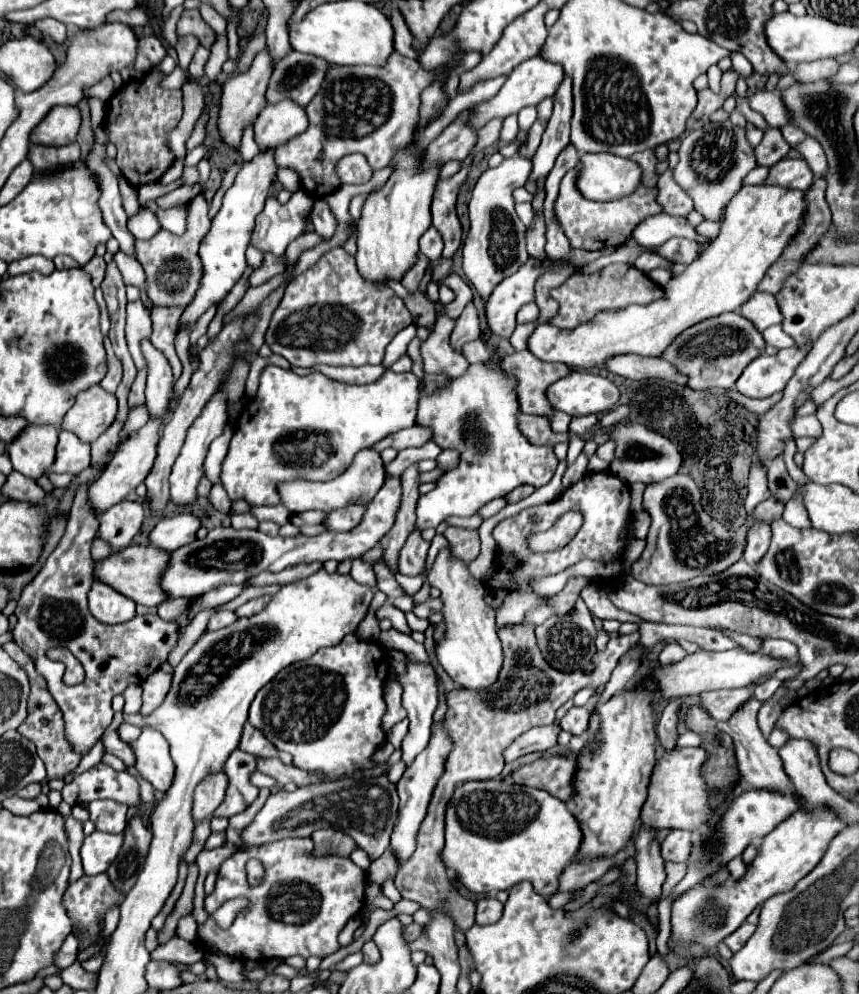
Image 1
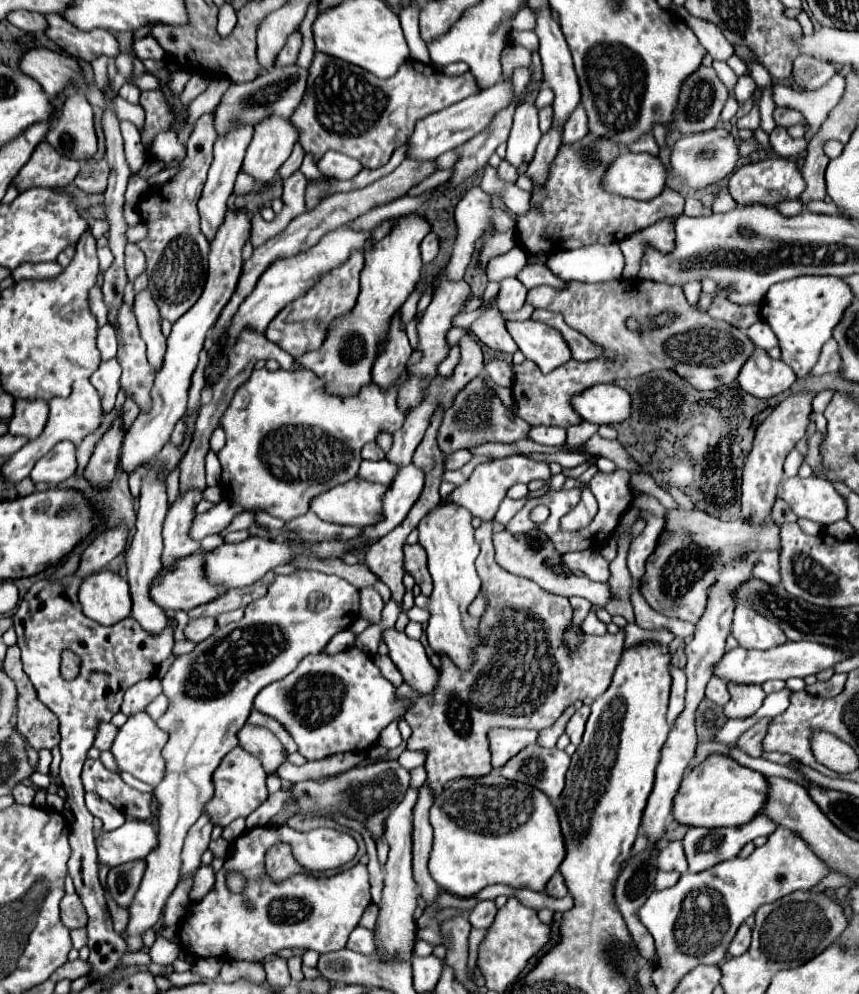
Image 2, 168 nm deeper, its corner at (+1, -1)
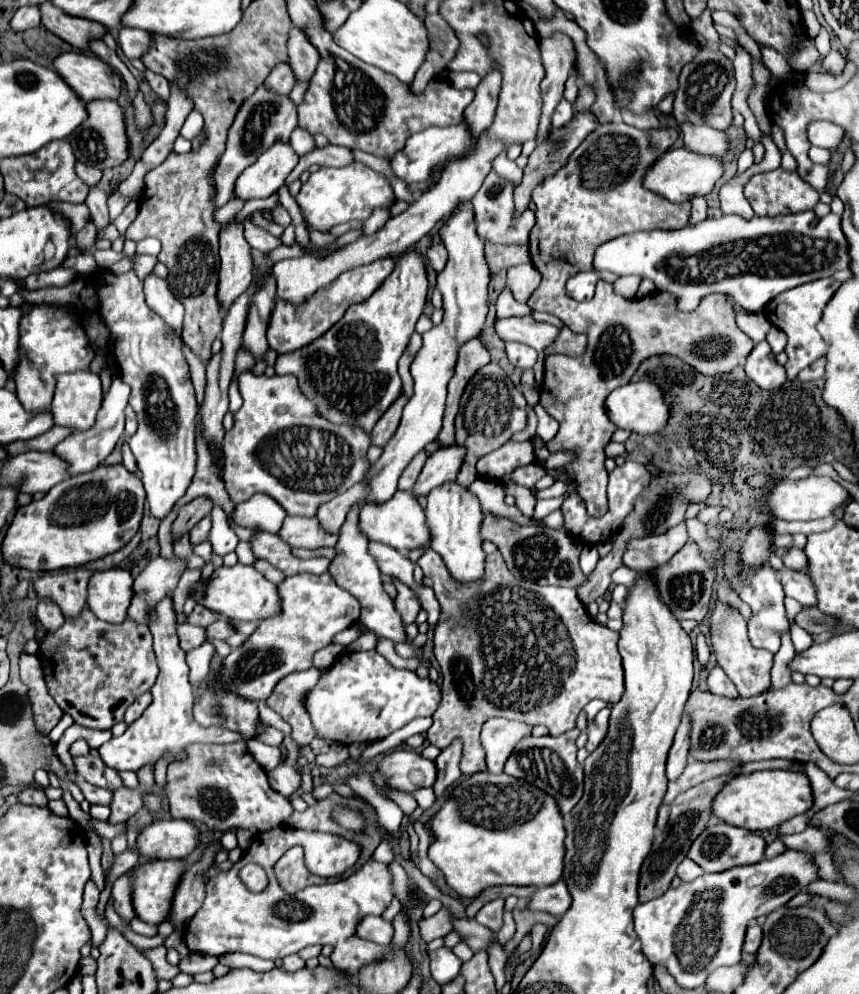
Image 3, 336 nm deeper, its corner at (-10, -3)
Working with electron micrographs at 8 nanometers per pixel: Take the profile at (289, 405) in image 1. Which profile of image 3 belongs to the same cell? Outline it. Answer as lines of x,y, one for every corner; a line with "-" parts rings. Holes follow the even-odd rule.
241,373
239,391
243,397
243,405
235,413
235,425
231,431
225,433
225,443
223,443
225,451
223,483
235,505
247,501
255,493
265,493
273,497
287,511
287,515
313,517
313,513
321,503
331,501
337,493
347,491
365,477
365,471
369,469
365,453
371,445
371,437
359,427
333,425
327,419
323,419
317,413
313,401
309,401
299,391
295,377
291,375
267,377
267,375
-
311,435
317,435
315,443

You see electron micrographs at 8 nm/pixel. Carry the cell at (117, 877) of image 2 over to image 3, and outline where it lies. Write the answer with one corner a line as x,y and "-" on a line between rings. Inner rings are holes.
129,873
121,875
115,883
113,883
113,909
119,913
119,917
123,917
125,921
131,921
135,917
133,911
133,903
131,903
131,883
129,883

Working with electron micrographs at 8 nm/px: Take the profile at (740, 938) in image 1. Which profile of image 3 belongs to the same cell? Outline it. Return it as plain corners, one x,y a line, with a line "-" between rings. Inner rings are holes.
757,923
749,925
749,927
747,927
747,933
745,933
743,951
745,951
745,953
757,953
757,949
759,949
759,945
761,945
761,937
763,937
761,927
759,927

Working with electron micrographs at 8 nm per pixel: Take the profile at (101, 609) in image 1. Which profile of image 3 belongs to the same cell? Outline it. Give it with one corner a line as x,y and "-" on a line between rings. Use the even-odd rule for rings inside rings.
125,569
95,571
89,579
87,607
107,623
123,623
133,599
133,577

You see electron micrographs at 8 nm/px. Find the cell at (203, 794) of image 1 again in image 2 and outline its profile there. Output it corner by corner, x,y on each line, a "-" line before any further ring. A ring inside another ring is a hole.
202,813
198,821
190,827
184,849
182,849
182,875
200,867
200,857
208,849
212,827
214,825
210,823
210,817
206,813

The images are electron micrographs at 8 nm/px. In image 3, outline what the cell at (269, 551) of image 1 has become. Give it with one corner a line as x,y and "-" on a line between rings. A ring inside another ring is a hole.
457,443
441,447
433,455
429,455
413,487
413,495
427,495
433,487
443,485
445,481
455,481
463,459
465,459
465,449
461,449
461,445

